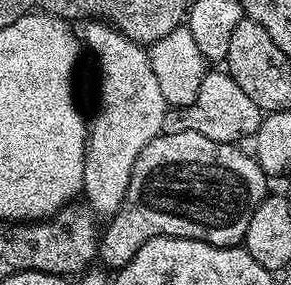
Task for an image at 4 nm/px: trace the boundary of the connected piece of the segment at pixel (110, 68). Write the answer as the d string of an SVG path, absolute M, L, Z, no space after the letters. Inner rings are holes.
M89 21L80 28L79 35L84 46L97 58L97 75L101 84L97 87L97 112L87 127L85 140L85 164L83 165L83 199L98 216L111 217L127 197L127 185L131 185L131 173L135 169L135 161L139 161L139 153L152 139L162 134L161 126L167 110L156 71L149 60L149 51L144 46L128 39L119 33L111 24L104 21Z

